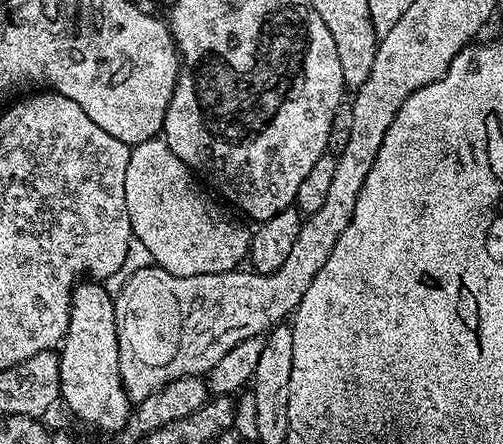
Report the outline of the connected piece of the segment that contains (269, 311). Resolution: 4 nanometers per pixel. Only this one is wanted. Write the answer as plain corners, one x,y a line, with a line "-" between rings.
380,39
377,58
373,58
373,70
369,72
369,78
354,93
355,101
350,101
349,104
349,107
353,110
353,134
349,134
349,142
345,145
345,150
341,150
337,154
335,169
333,170
333,182
329,186
329,195
326,196
325,203
316,212
310,213
304,219
301,226
301,234
297,234
297,242
293,242
293,251
289,254
289,258
285,258
285,266
281,266
281,270
273,270
269,274
260,274
254,270
246,270
247,272
236,270
233,272
222,272
221,274
174,276
169,274
164,268
152,266
137,270
137,274
133,274
129,278
129,282
125,282
125,286
119,291
119,295
114,297
115,325
117,326
119,373
121,374
123,388
131,401
138,402
143,400
149,394
153,394
159,388
164,388
169,382
179,380
183,376
202,377
204,374
210,373
211,368
217,366
217,362
221,362
221,358
225,358
225,354
229,354
229,350
233,350
233,346
237,346
237,342
245,342
245,338
266,333
274,328
276,324
284,323
294,313
295,307
301,302
301,298
305,298
305,290
309,290
309,282
313,282
313,278
317,278
317,270
321,270
321,266
325,266
325,262
329,262
329,254
333,254
333,246
337,246
337,238
341,238
341,234
345,234
345,226
349,226
349,222
353,218
353,210
357,210
357,198
361,194
361,186
365,186
365,178
369,176
369,170
373,170
373,162
377,158
377,150
381,150
381,142
385,138
389,126
393,126
393,118
397,118
401,106
413,93
425,86
429,86
432,82
442,77
441,68
437,66
437,62
413,62
415,54
411,50
401,52
401,50
397,50
397,46
399,44
386,44
385,41

